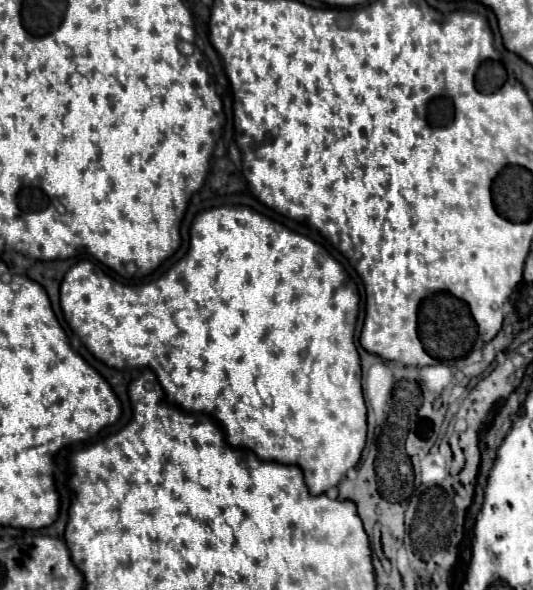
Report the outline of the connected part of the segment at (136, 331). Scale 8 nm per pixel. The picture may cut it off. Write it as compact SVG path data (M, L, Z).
M245 205L207 209L195 217L189 233L191 233L191 241L185 257L179 259L163 277L149 283L123 285L117 279L109 277L97 265L91 265L91 261L81 261L73 265L61 283L61 309L65 313L67 323L71 325L73 331L79 331L79 337L85 343L85 347L109 367L153 369L167 399L173 405L189 413L199 413L199 411L209 413L223 427L227 441L233 447L247 447L263 461L299 465L305 473L305 481L311 493L313 495L325 493L329 487L339 485L343 475L357 465L367 439L367 407L361 391L361 361L353 341L353 331L359 313L359 291L355 281L349 277L345 267L335 257L331 257L331 253L323 245L315 243L307 235L287 229L285 225Z

